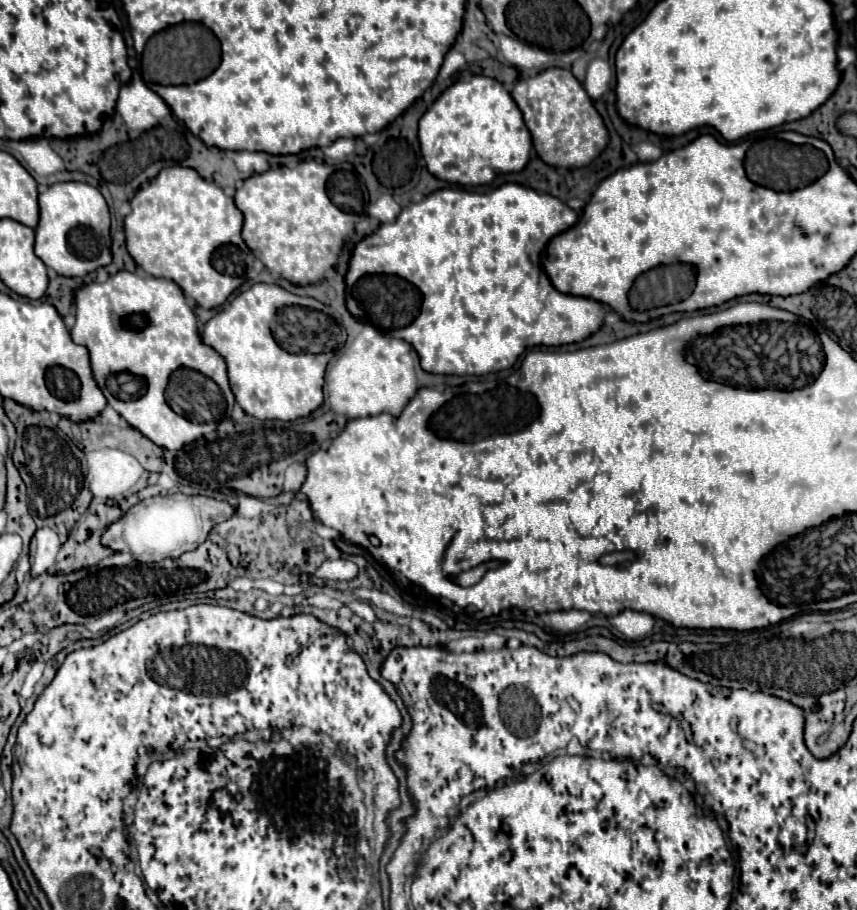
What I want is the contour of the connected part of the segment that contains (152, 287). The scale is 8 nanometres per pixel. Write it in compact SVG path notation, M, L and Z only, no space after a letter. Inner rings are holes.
M139 269L136 272L118 271L116 275L110 275L104 283L92 281L92 283L80 285L74 291L76 323L70 333L74 343L88 347L92 375L100 391L108 399L108 405L112 405L132 427L142 431L158 447L182 449L186 443L216 429L218 421L226 417L228 409L234 405L234 395L230 391L224 359L212 347L200 341L196 315L186 305L182 289L174 281L151 275L143 276ZM126 317L130 317L130 327L134 327L136 331L124 329Z

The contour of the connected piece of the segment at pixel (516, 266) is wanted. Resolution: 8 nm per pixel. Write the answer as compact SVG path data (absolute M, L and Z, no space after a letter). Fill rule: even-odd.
M506 183L498 189L494 189L492 193L484 193L484 195L468 193L468 191L460 191L460 189L438 189L432 195L428 195L424 201L404 207L394 223L382 223L372 235L364 237L360 243L354 245L350 261L348 261L348 271L344 277L346 307L352 317L356 317L358 321L376 325L380 331L384 331L390 337L408 341L416 349L422 369L428 373L486 375L486 373L510 369L516 363L516 359L522 355L522 351L526 351L530 347L540 347L540 345L556 347L556 345L564 345L564 343L578 343L578 341L586 339L588 335L592 335L602 325L604 307L592 299L562 295L560 291L556 291L552 287L552 283L548 281L546 273L540 267L540 253L546 247L546 243L556 233L570 229L576 223L576 219L578 219L578 215L560 199L546 195L546 193L536 193L536 191L516 185L516 183Z

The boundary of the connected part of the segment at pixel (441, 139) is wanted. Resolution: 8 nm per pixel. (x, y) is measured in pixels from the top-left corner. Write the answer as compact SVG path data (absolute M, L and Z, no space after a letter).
M476 75L470 81L460 81L448 87L434 101L434 105L420 117L418 141L428 171L442 181L458 185L486 185L498 173L522 171L530 159L530 147L532 147L530 133L522 121L522 113L516 107L514 99L502 87L502 83L484 75Z

